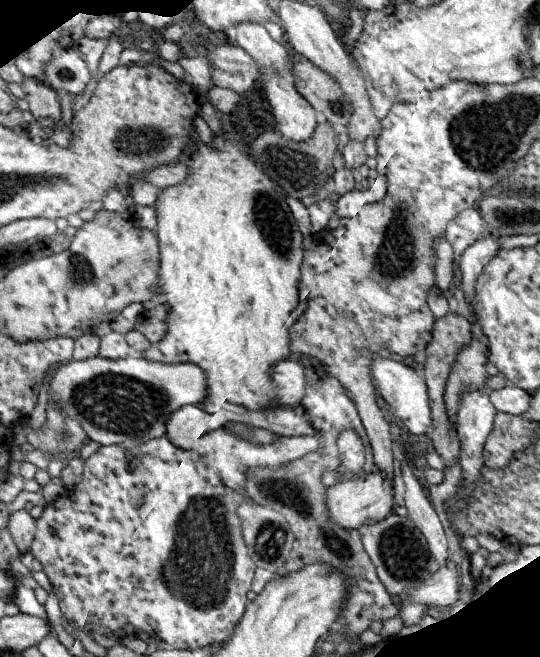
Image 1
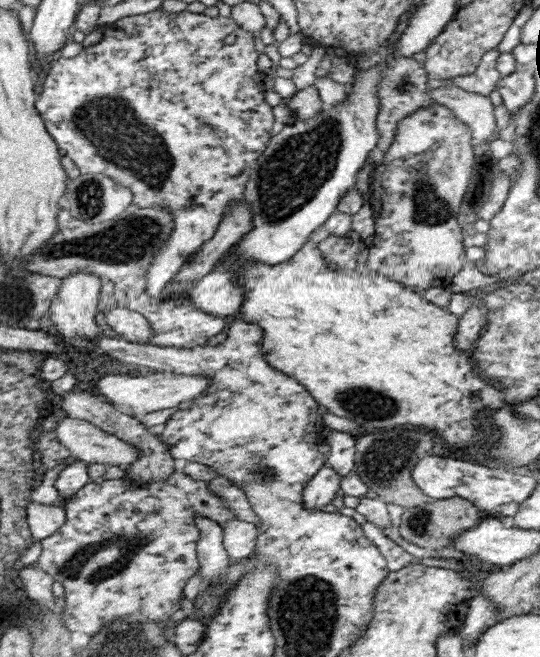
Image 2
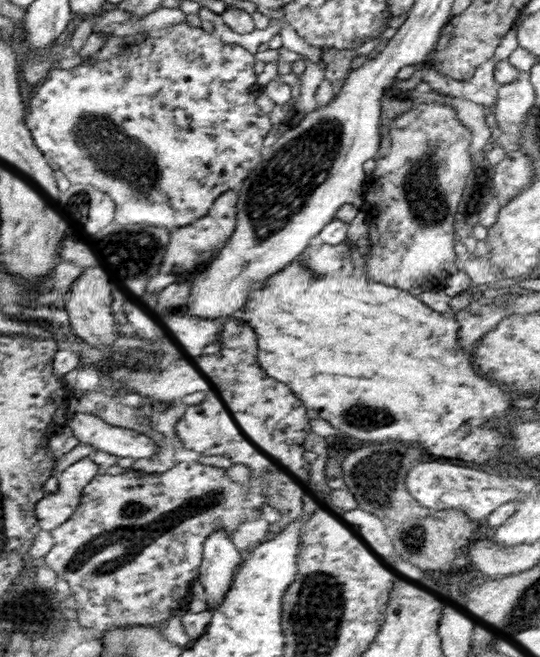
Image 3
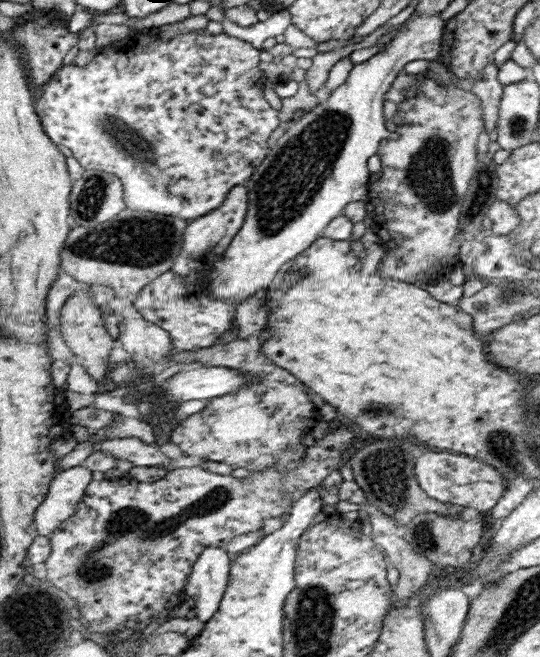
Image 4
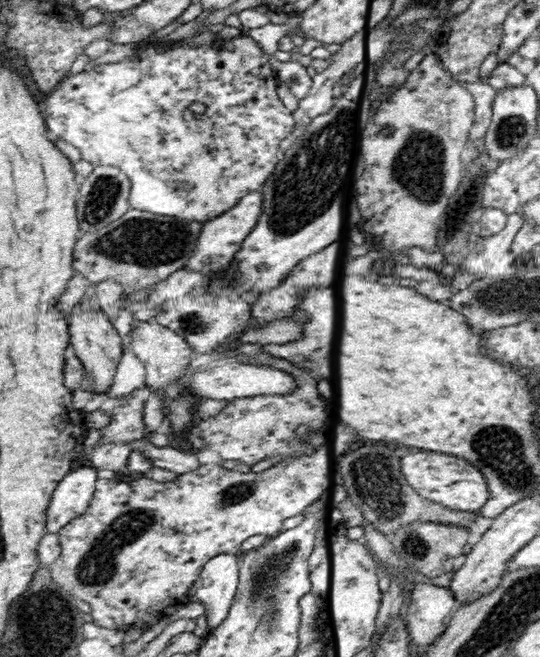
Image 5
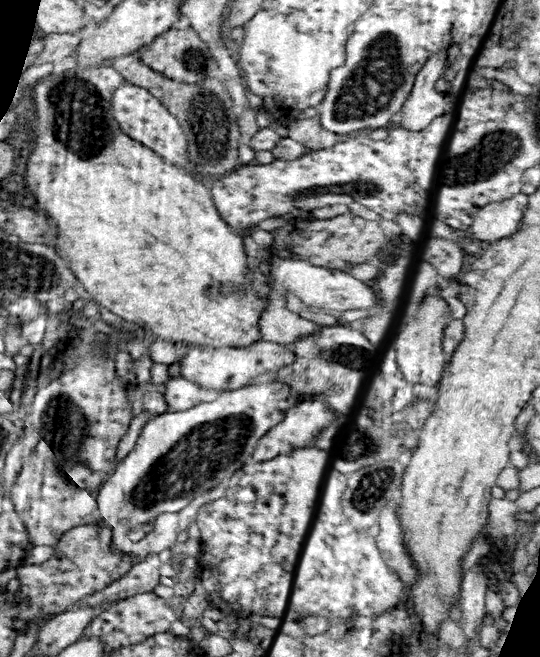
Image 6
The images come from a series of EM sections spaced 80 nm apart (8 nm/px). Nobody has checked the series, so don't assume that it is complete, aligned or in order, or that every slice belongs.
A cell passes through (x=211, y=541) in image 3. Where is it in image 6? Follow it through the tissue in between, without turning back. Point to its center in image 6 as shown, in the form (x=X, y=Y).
(x=422, y=102)

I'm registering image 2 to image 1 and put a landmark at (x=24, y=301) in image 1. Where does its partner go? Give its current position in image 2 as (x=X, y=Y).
(x=437, y=150)

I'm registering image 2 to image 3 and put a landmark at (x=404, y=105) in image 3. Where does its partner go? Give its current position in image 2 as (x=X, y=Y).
(x=408, y=100)

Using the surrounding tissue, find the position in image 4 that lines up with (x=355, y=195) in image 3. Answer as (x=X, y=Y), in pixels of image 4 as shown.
(x=359, y=190)

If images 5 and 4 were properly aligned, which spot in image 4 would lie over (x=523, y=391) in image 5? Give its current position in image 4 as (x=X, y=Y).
(x=531, y=391)

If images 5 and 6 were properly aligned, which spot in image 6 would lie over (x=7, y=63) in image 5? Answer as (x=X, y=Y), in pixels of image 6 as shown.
(x=422, y=653)

